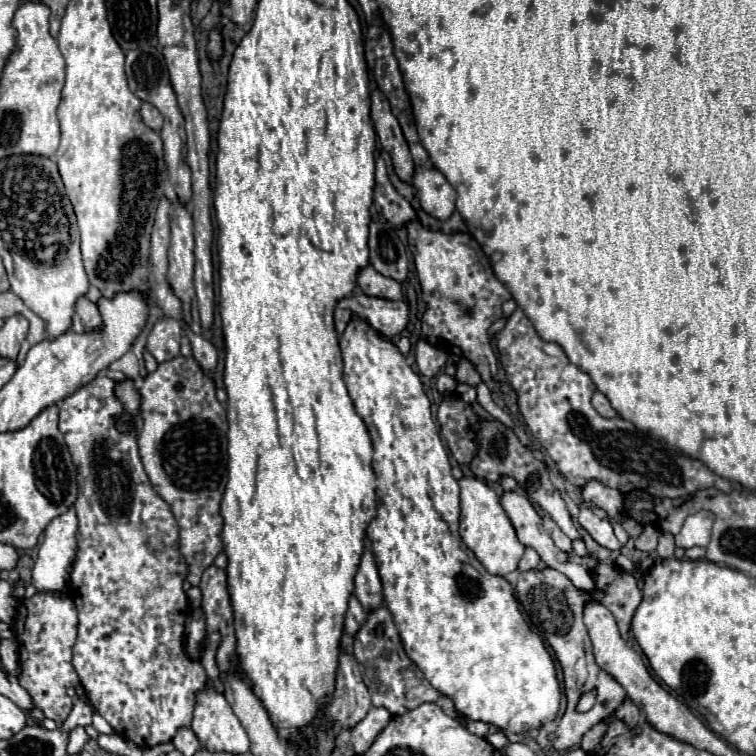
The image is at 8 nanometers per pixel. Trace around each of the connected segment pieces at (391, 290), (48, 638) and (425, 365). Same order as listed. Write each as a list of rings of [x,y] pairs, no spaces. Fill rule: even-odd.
[[[365,265],[357,275],[357,285],[363,293],[371,297],[383,297],[383,299],[401,299],[401,285],[393,281],[391,277],[385,277],[373,269],[373,265]]]
[[[35,593],[31,599],[21,599],[21,603],[17,607],[15,623],[13,623],[13,633],[15,633],[15,641],[19,645],[19,667],[21,667],[19,683],[21,683],[21,687],[29,691],[33,703],[37,705],[37,709],[43,711],[45,717],[49,717],[49,719],[57,721],[57,725],[61,725],[73,707],[73,699],[67,695],[67,689],[79,685],[79,677],[71,663],[73,645],[77,639],[77,609],[75,609],[73,601],[69,597],[59,599],[49,593]]]
[[[419,341],[415,345],[415,359],[417,359],[417,369],[421,375],[435,377],[445,367],[449,355],[441,349],[429,345],[427,341]]]

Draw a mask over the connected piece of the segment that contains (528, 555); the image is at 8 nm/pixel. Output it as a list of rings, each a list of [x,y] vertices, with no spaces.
[[[527,547],[527,549],[525,549],[525,555],[523,555],[521,563],[519,563],[519,571],[531,571],[531,569],[537,569],[539,563],[541,563],[541,559],[539,559],[537,551],[531,549],[531,547]]]

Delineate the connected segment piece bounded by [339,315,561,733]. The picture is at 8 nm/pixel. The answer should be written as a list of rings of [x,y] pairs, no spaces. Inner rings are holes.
[[[357,315],[351,317],[349,325],[345,327],[345,331],[343,331],[341,339],[339,339],[339,345],[341,345],[343,365],[345,365],[345,369],[343,369],[345,385],[349,389],[349,395],[353,399],[353,403],[355,403],[355,409],[357,409],[359,417],[367,425],[367,431],[371,435],[373,449],[375,449],[373,471],[375,471],[375,477],[377,477],[377,489],[375,489],[375,495],[377,495],[377,517],[371,521],[371,525],[367,529],[367,539],[371,541],[371,551],[375,555],[375,563],[377,563],[377,569],[379,575],[381,575],[381,581],[383,581],[385,605],[393,613],[393,619],[395,619],[397,631],[401,635],[403,649],[405,649],[407,657],[423,671],[425,679],[437,691],[441,691],[443,695],[451,697],[455,701],[455,707],[463,715],[467,715],[467,717],[471,717],[475,721],[491,723],[491,725],[499,727],[505,733],[507,731],[509,733],[525,733],[527,729],[537,729],[545,721],[553,721],[557,717],[557,701],[561,699],[561,689],[559,689],[559,681],[555,677],[553,659],[547,653],[545,643],[541,641],[541,636],[530,629],[528,623],[521,621],[519,603],[515,599],[515,593],[513,593],[509,581],[503,579],[503,577],[497,577],[497,575],[489,575],[485,571],[485,567],[463,545],[463,541],[459,537],[459,485],[457,485],[457,481],[451,475],[449,457],[447,457],[447,451],[445,451],[445,447],[443,447],[443,443],[439,439],[439,431],[437,431],[437,427],[435,427],[435,423],[431,419],[431,403],[429,403],[429,399],[427,399],[427,395],[423,391],[423,383],[421,383],[419,375],[405,363],[405,357],[399,353],[399,349],[391,341],[381,337],[367,321],[363,321]]]

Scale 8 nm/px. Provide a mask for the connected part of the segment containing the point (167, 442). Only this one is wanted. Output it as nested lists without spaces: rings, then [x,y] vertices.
[[[175,357],[145,377],[141,391],[143,429],[137,437],[145,471],[155,491],[169,503],[181,535],[187,581],[199,585],[201,573],[223,551],[219,503],[227,485],[227,413],[215,397],[215,383],[193,357]]]

